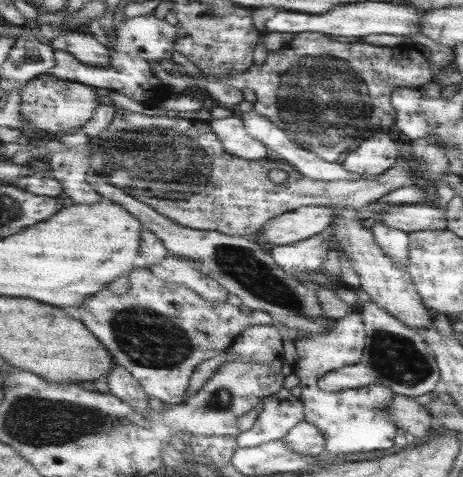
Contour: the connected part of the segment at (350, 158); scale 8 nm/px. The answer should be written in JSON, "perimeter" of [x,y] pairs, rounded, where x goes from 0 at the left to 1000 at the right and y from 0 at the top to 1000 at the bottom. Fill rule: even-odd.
{"perimeter":[[[819,277],[797,294],[780,298],[767,314],[743,325],[732,340],[754,365],[799,373],[821,367],[849,348],[862,325],[866,302],[868,298],[857,296],[849,283]]]}

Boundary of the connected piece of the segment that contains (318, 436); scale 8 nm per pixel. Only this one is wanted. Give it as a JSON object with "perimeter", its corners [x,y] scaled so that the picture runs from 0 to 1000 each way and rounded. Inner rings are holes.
{"perimeter":[[[646,885],[629,897],[611,920],[603,920],[616,935],[646,950],[646,956],[683,956],[698,948],[698,910],[663,885]]]}

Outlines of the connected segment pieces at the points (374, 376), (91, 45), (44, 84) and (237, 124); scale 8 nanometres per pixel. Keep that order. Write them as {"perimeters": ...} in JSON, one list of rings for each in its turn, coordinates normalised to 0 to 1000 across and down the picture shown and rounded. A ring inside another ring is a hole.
{"perimeters":[[[[801,631],[784,633],[769,652],[780,660],[788,704],[775,759],[752,771],[704,780],[685,795],[685,813],[698,822],[728,822],[786,811],[801,803],[823,803],[840,811],[844,824],[883,834],[937,820],[950,792],[940,757],[909,702],[883,696],[879,683]]],[[[177,61],[127,65],[127,73],[110,84],[106,96],[112,103],[138,105],[175,134],[235,143],[233,103]]],[[[80,159],[48,176],[39,233],[56,266],[106,281],[119,277],[138,281],[158,268],[168,273],[199,245],[207,222],[214,220],[207,205],[210,199],[197,180],[110,159]]],[[[499,241],[488,247],[454,249],[451,260],[479,312],[497,327],[533,338],[577,331],[579,314],[531,279],[518,247]]]]}

